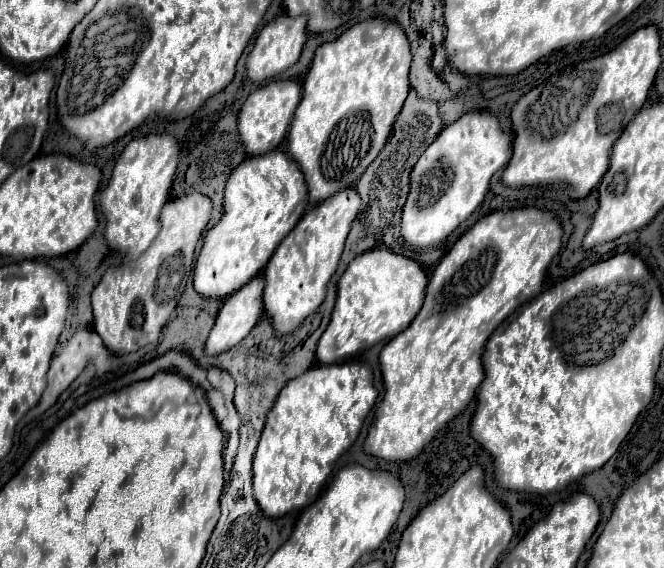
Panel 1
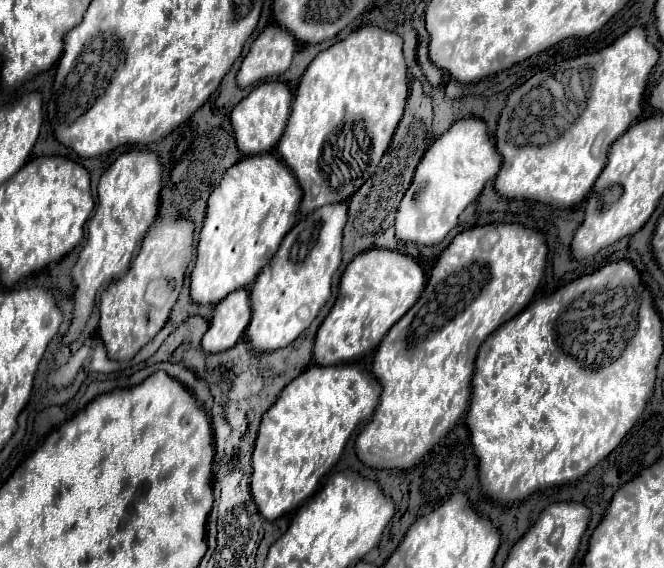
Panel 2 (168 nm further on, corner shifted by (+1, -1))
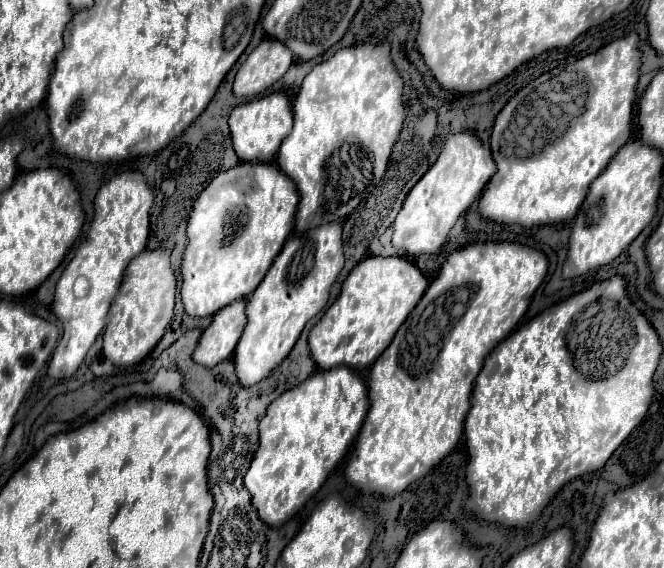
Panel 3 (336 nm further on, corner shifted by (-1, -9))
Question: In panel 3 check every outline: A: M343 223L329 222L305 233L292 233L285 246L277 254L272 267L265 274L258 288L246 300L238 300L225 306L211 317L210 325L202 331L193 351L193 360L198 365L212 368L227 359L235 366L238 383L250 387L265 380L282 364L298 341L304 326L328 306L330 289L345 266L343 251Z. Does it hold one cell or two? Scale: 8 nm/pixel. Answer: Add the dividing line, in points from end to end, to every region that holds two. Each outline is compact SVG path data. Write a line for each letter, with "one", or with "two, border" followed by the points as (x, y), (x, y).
A: two, border (246, 300), (244, 302), (246, 323), (231, 358)

